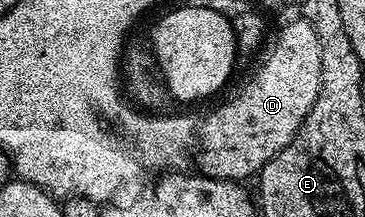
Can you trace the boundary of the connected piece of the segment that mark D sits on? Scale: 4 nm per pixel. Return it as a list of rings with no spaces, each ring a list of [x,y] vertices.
[[[297,20],[288,22],[280,30],[272,51],[264,58],[264,63],[256,70],[256,75],[241,88],[240,94],[233,96],[229,102],[221,104],[217,110],[212,110],[204,118],[204,123],[198,126],[198,148],[200,155],[196,162],[199,173],[206,178],[222,178],[225,180],[245,180],[259,175],[260,170],[282,148],[294,140],[301,124],[306,120],[314,100],[318,100],[320,81],[322,80],[322,48],[318,48],[318,32],[310,22]]]

